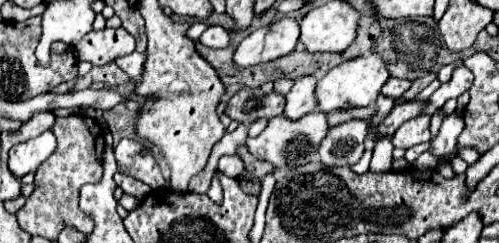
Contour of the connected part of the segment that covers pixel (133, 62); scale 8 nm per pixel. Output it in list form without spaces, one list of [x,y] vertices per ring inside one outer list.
[[[131,52],[129,56],[121,56],[115,60],[115,64],[119,68],[123,68],[131,78],[139,78],[141,72],[143,72],[143,62],[145,62],[145,56],[139,54],[139,52]]]

